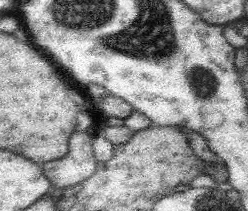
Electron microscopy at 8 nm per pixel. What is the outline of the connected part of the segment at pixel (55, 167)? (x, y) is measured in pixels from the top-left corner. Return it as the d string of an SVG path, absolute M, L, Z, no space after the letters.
M92 131L73 132L67 153L59 160L41 164L41 172L47 177L51 187L67 188L79 184L95 172L98 163L93 157L91 142Z

